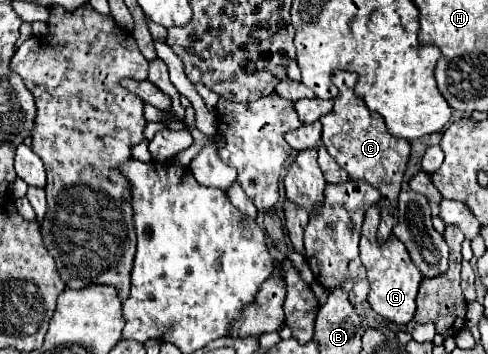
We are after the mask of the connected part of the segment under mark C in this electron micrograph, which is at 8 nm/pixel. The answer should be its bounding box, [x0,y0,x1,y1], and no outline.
[322,71,410,241]

